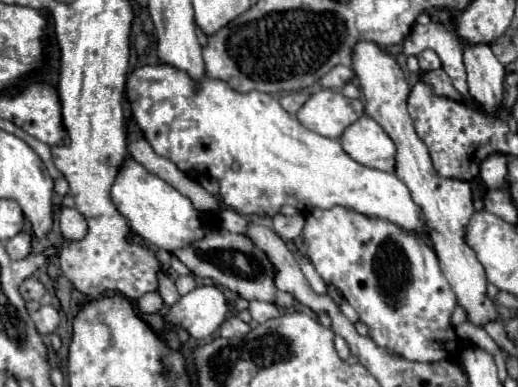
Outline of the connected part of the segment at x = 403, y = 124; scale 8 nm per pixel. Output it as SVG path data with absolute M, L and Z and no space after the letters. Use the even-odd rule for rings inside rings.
M359 41L353 47L351 69L355 71L361 91L365 95L367 115L385 129L385 133L393 139L397 147L395 173L409 187L415 203L423 207L423 217L427 219L427 225L431 227L433 249L437 253L443 273L447 275L457 295L459 305L467 309L469 321L475 325L485 325L487 321L493 321L497 317L497 307L485 295L487 281L483 279L483 267L479 267L475 253L463 243L463 223L467 223L467 219L471 217L471 211L475 211L473 197L469 195L469 183L455 181L455 179L439 179L439 175L435 175L435 169L431 167L431 157L427 155L427 147L423 147L423 141L415 135L411 117L407 115L407 99L409 99L411 89L393 55L385 53L373 41Z

